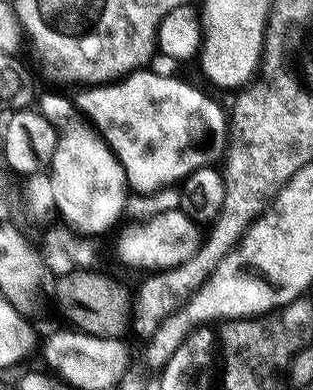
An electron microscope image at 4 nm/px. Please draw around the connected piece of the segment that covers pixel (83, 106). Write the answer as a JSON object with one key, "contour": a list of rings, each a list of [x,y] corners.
{"contour":[[[140,68],[118,82],[89,86],[76,94],[76,108],[114,152],[134,193],[147,194],[170,182],[182,183],[197,168],[218,163],[224,157],[228,111],[224,107],[222,110],[205,91],[179,78]]]}

